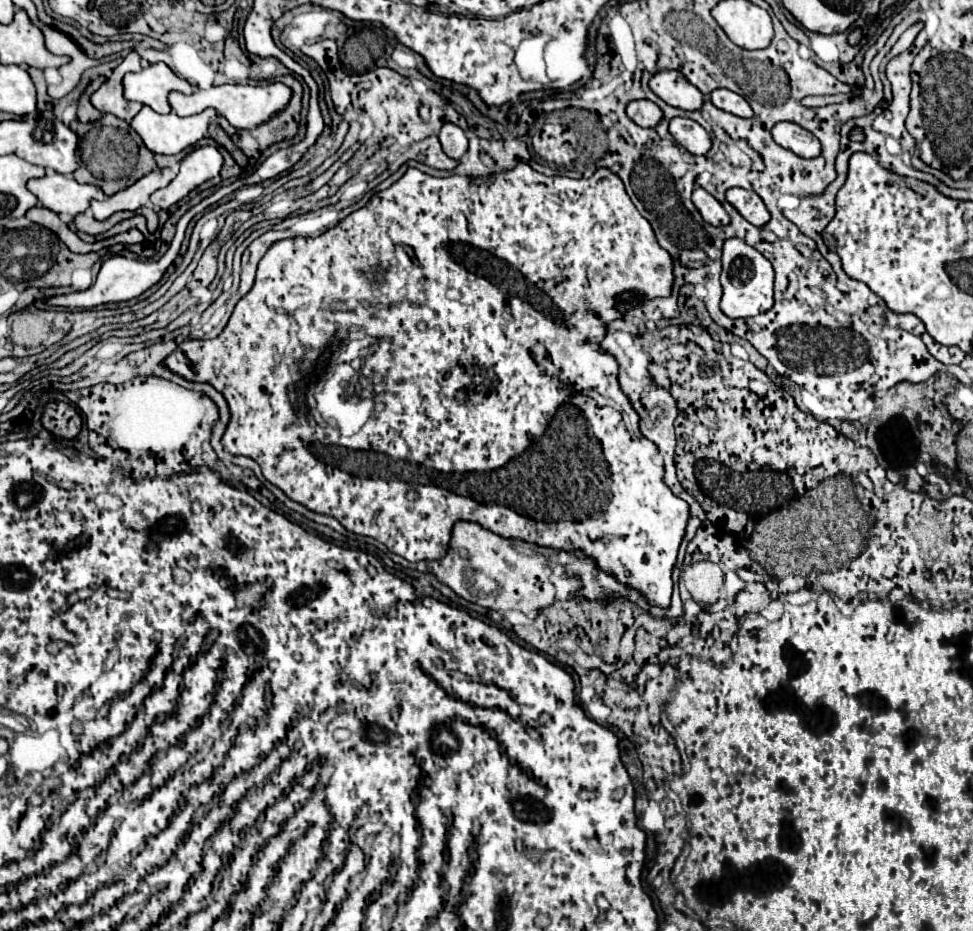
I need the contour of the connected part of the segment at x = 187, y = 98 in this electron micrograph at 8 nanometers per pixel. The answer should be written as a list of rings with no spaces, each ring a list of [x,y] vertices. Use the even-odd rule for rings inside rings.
[[[269,83],[269,85],[219,85],[211,87],[207,91],[195,89],[191,95],[183,93],[169,93],[169,105],[171,109],[185,117],[201,113],[207,107],[213,107],[219,115],[223,115],[235,129],[255,129],[267,121],[271,121],[275,115],[279,115],[287,103],[291,101],[291,89],[283,83]]]

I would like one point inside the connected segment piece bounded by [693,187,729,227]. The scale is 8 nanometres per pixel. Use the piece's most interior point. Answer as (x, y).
(711, 210)

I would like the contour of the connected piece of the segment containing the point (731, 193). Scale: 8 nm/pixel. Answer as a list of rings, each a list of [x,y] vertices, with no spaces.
[[[733,187],[727,191],[727,201],[755,227],[763,227],[769,221],[769,211],[761,197],[753,191]]]

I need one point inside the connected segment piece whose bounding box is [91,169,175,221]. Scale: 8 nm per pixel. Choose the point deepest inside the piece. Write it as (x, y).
(137, 195)

